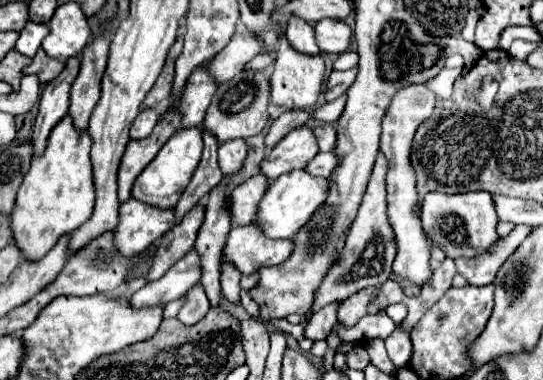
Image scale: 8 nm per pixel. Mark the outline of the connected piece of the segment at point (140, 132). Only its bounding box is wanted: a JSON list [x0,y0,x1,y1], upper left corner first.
[130,109,158,139]

